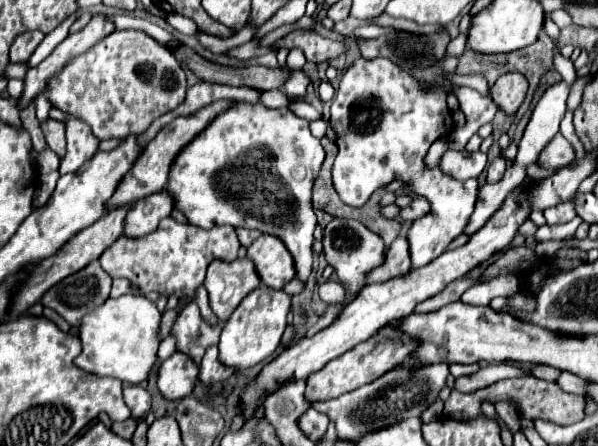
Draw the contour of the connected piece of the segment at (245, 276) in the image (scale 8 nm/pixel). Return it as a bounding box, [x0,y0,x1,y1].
[204,259,260,321]

